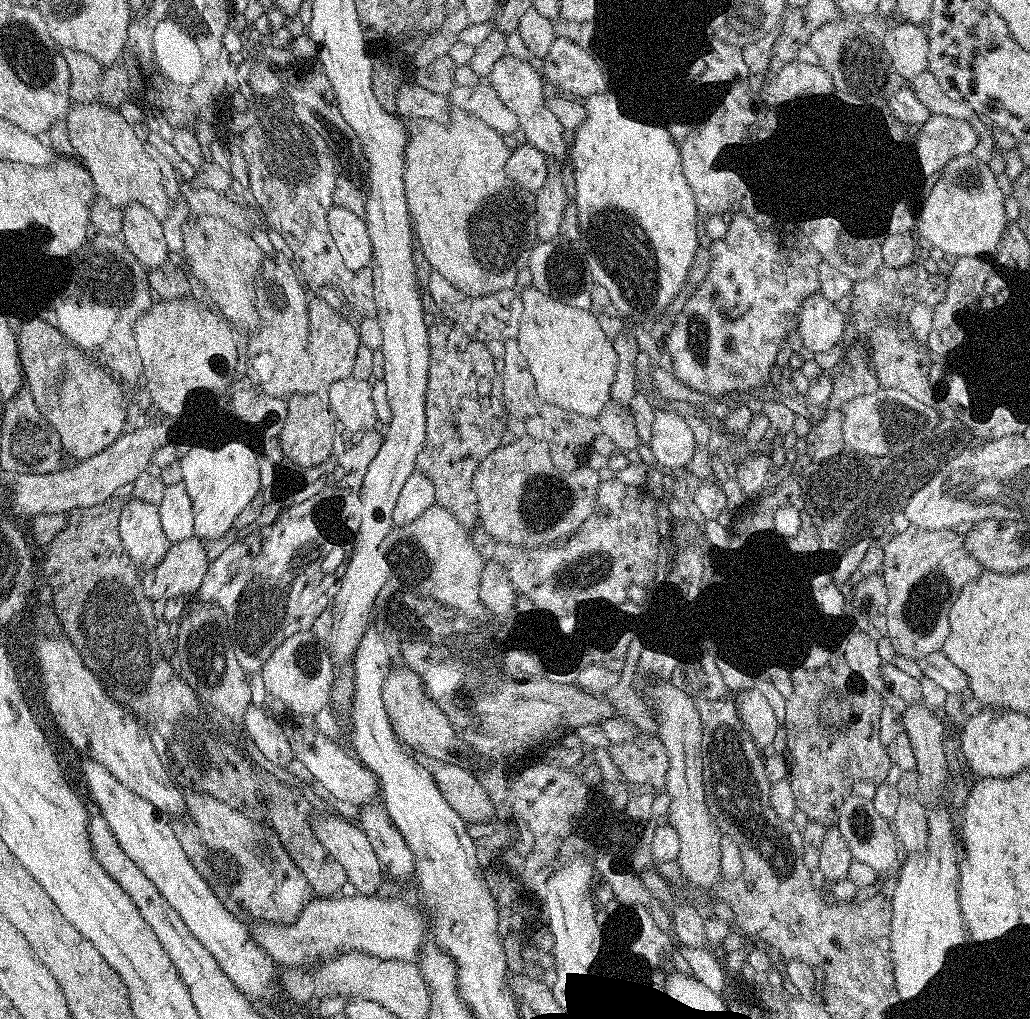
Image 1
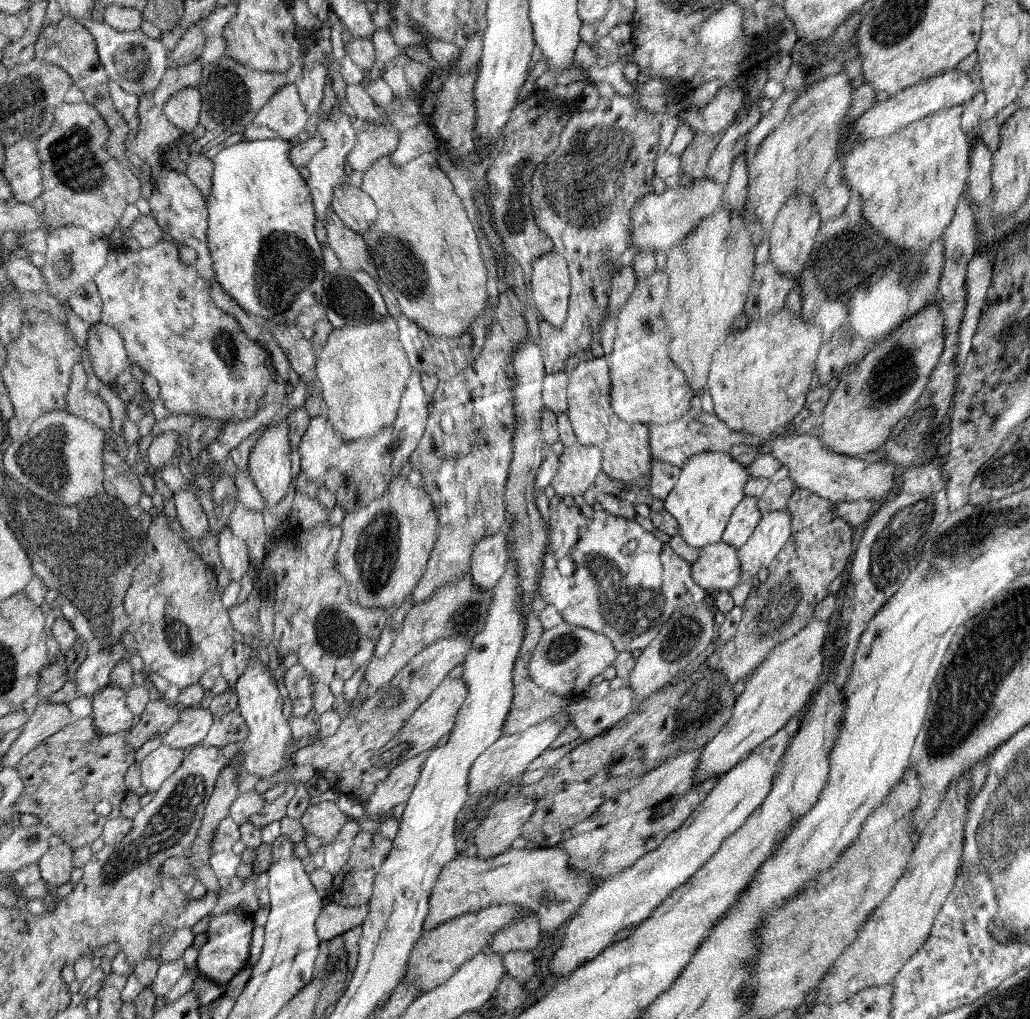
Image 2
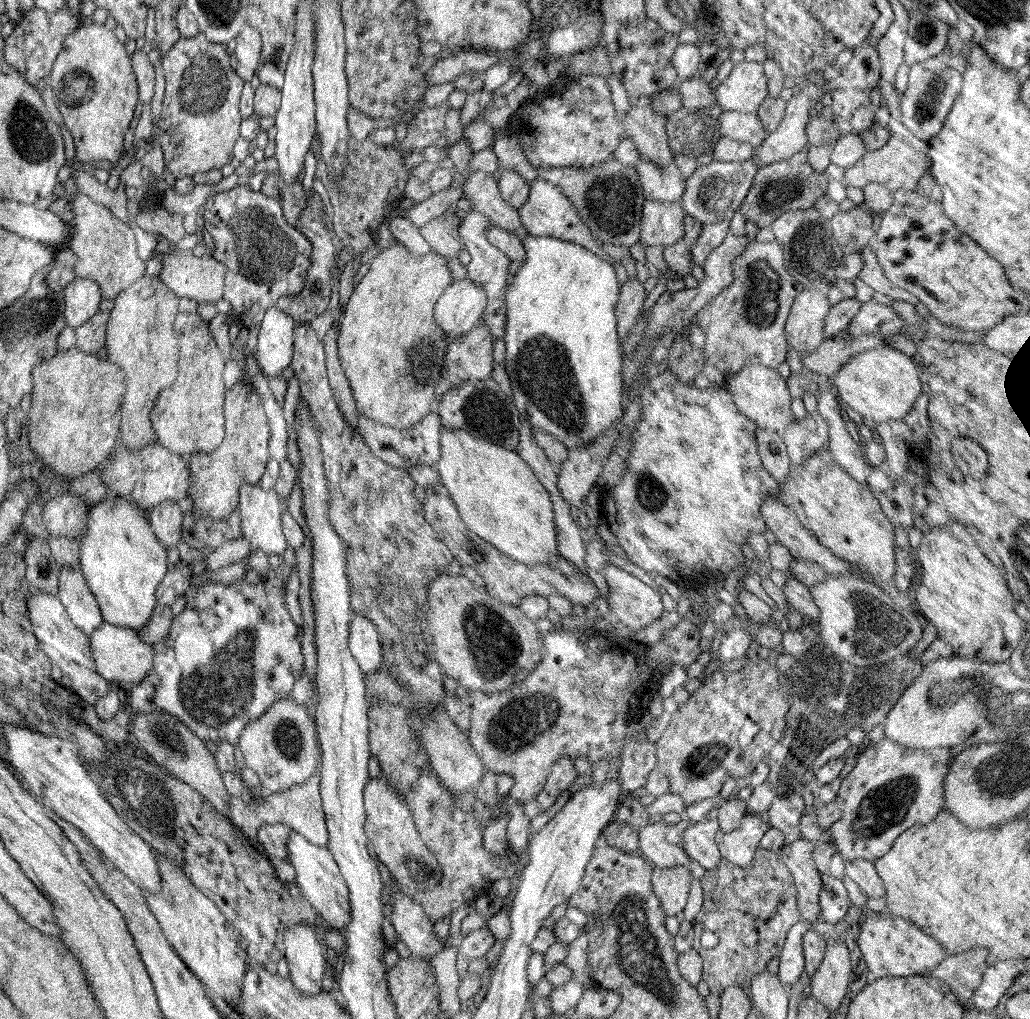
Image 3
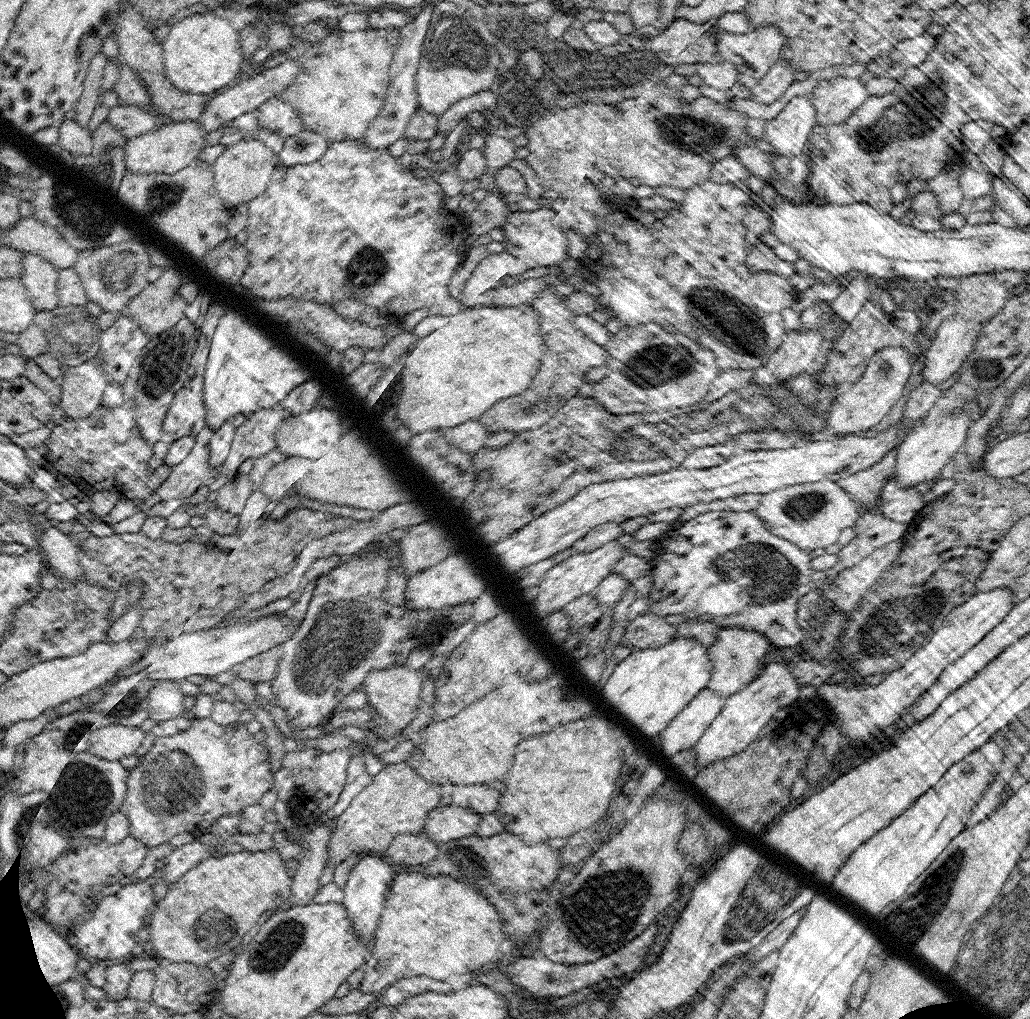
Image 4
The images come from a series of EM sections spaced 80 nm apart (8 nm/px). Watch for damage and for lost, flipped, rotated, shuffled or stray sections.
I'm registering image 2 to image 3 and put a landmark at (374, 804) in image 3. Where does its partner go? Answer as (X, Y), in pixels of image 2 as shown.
(448, 706)

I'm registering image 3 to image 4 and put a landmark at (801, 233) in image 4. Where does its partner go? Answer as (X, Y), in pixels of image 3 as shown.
(576, 822)

